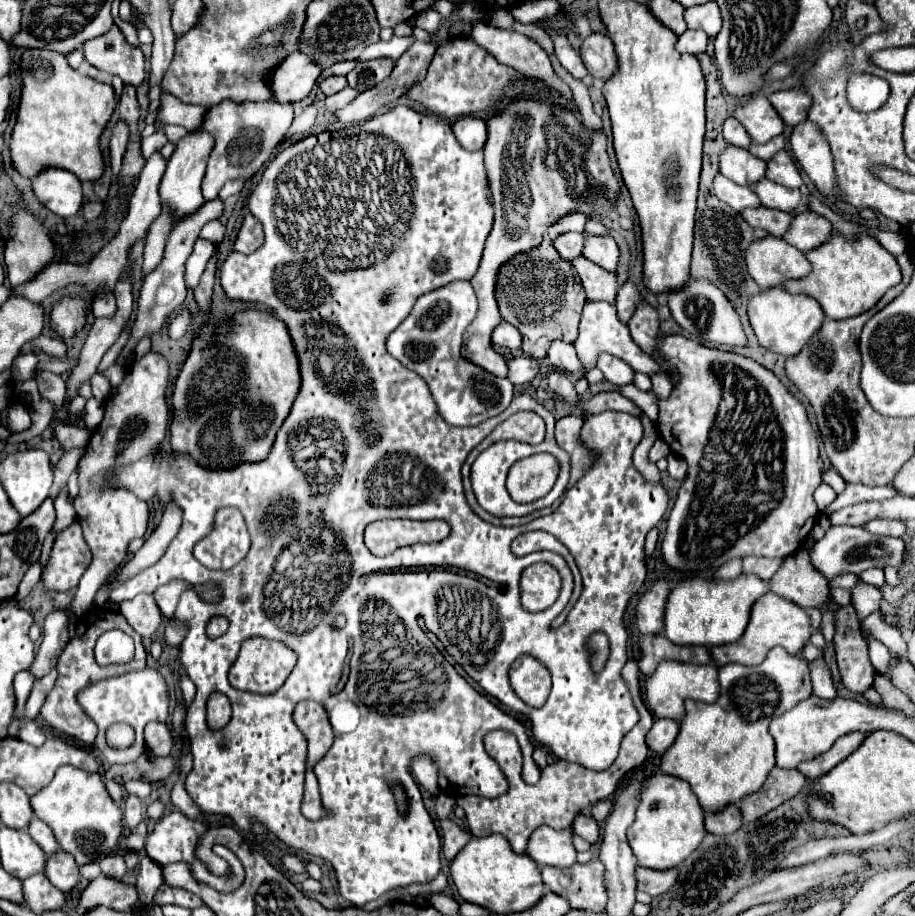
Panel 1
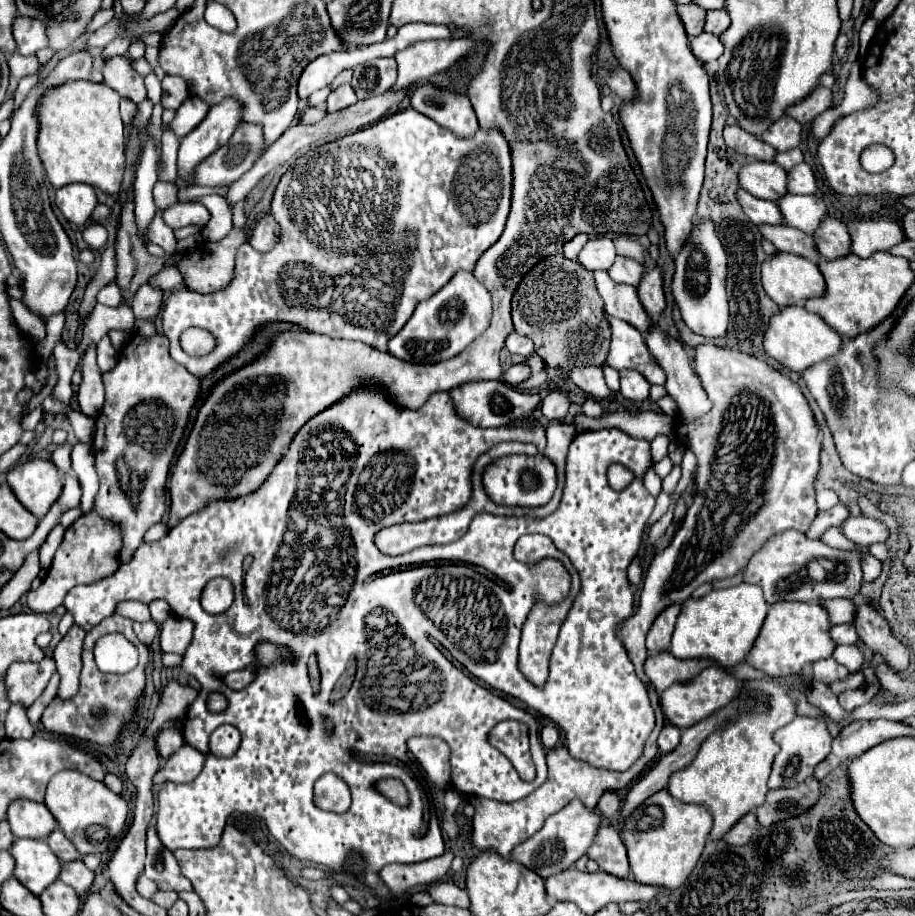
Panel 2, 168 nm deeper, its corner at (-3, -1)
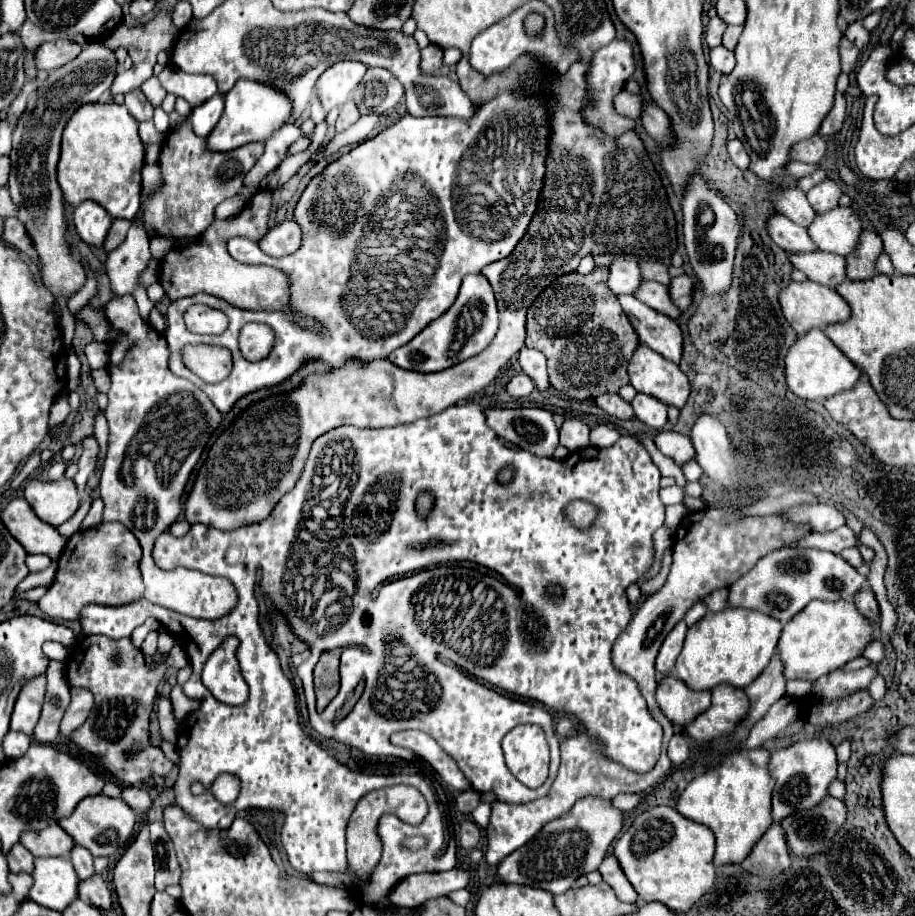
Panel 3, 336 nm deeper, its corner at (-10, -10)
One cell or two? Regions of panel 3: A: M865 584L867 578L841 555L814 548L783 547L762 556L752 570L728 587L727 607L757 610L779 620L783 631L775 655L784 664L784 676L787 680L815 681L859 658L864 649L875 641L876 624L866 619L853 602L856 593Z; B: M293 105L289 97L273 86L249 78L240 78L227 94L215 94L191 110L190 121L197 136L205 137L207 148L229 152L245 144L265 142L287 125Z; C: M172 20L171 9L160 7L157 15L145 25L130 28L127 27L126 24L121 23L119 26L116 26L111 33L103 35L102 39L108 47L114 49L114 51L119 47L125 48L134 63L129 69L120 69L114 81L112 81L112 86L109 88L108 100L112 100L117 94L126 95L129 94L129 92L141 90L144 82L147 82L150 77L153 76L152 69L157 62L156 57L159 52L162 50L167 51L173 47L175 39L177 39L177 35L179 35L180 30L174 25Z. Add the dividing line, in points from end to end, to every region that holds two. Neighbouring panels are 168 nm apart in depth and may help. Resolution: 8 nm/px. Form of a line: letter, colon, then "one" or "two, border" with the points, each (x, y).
A: two, border (852, 601), (840, 599), (834, 601), (813, 600), (783, 625)
B: two, border (225, 95), (223, 112), (217, 124), (206, 137)
C: one

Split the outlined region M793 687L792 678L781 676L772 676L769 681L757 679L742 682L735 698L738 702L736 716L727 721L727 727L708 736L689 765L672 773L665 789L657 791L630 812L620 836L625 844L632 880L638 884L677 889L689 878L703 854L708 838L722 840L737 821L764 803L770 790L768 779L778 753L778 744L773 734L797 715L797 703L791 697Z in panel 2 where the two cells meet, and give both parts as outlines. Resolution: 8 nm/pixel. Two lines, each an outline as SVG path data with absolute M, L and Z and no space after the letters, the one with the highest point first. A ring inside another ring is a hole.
M772 676L769 681L742 682L735 698L738 702L736 716L727 721L727 727L708 736L689 765L669 777L666 788L674 800L709 808L711 840L722 840L737 821L764 803L770 790L768 779L778 753L773 734L797 715L797 703L791 697L793 687L792 678L781 676Z
M667 788L657 791L630 812L620 832L632 880L638 884L677 889L689 878L703 854L711 828L712 816L705 805L674 800Z

